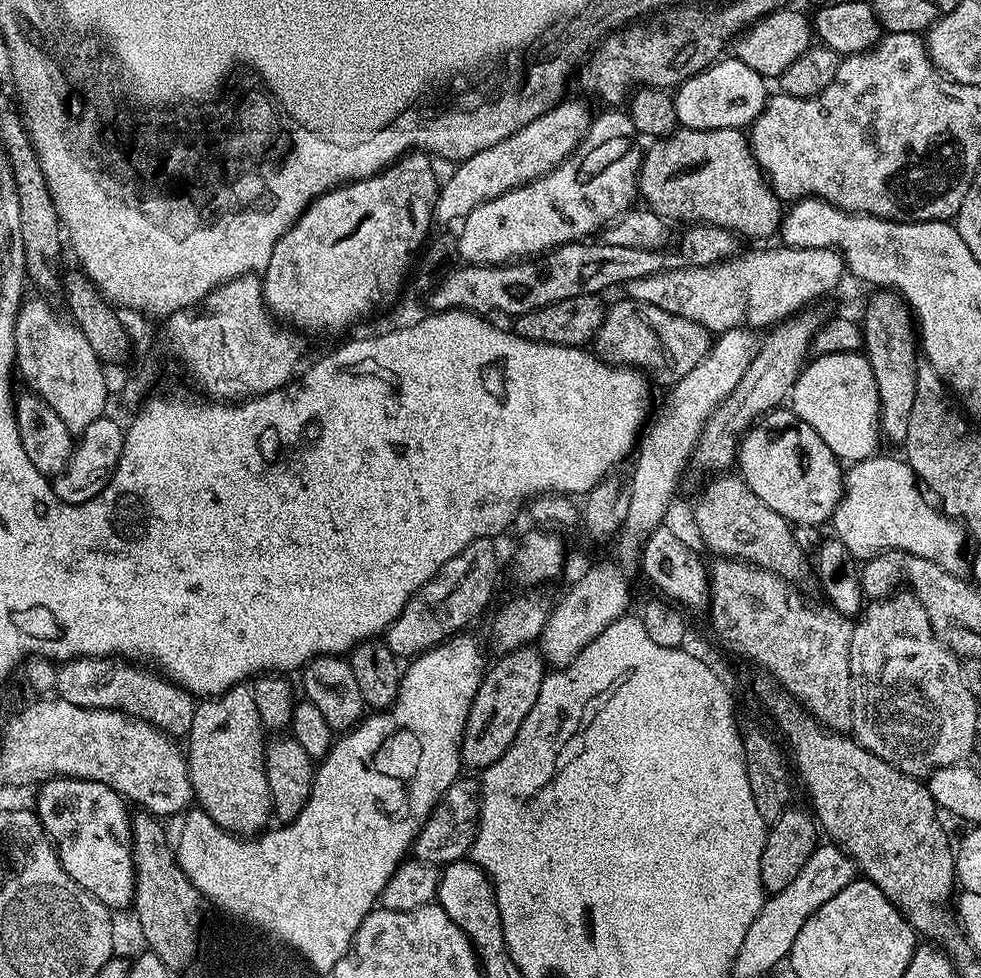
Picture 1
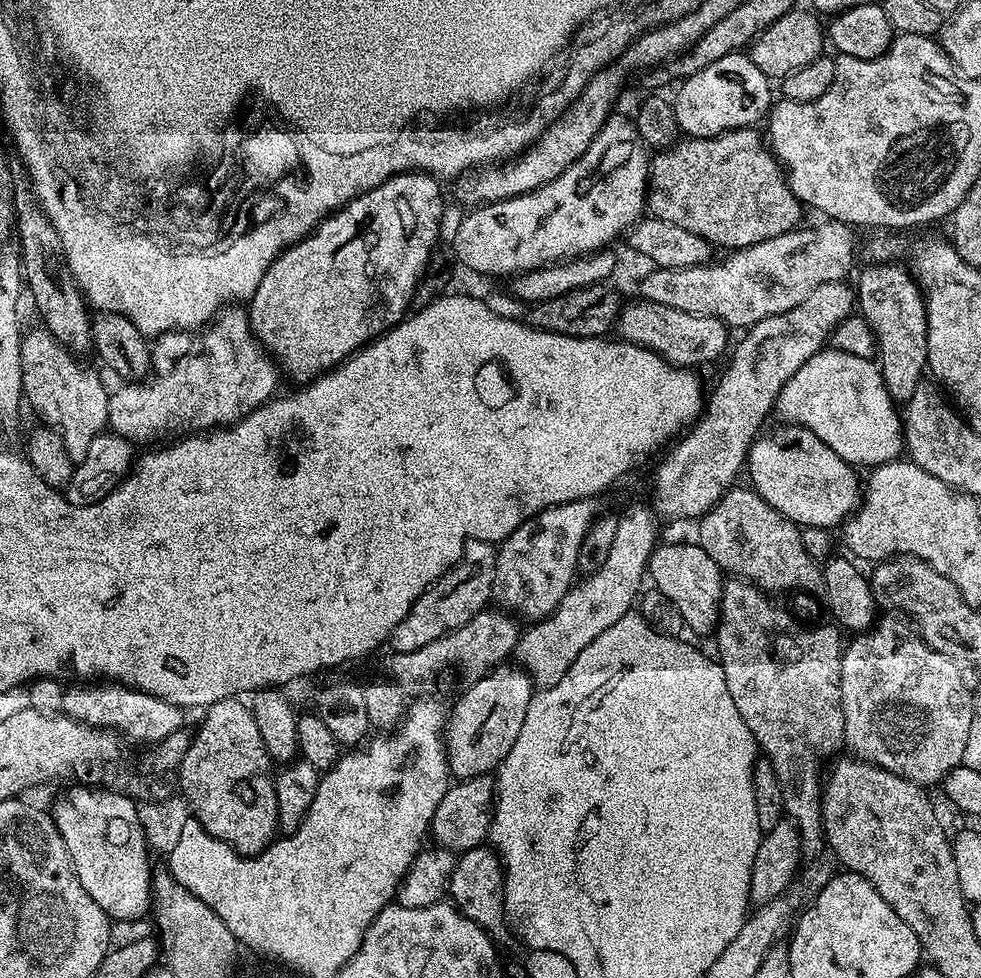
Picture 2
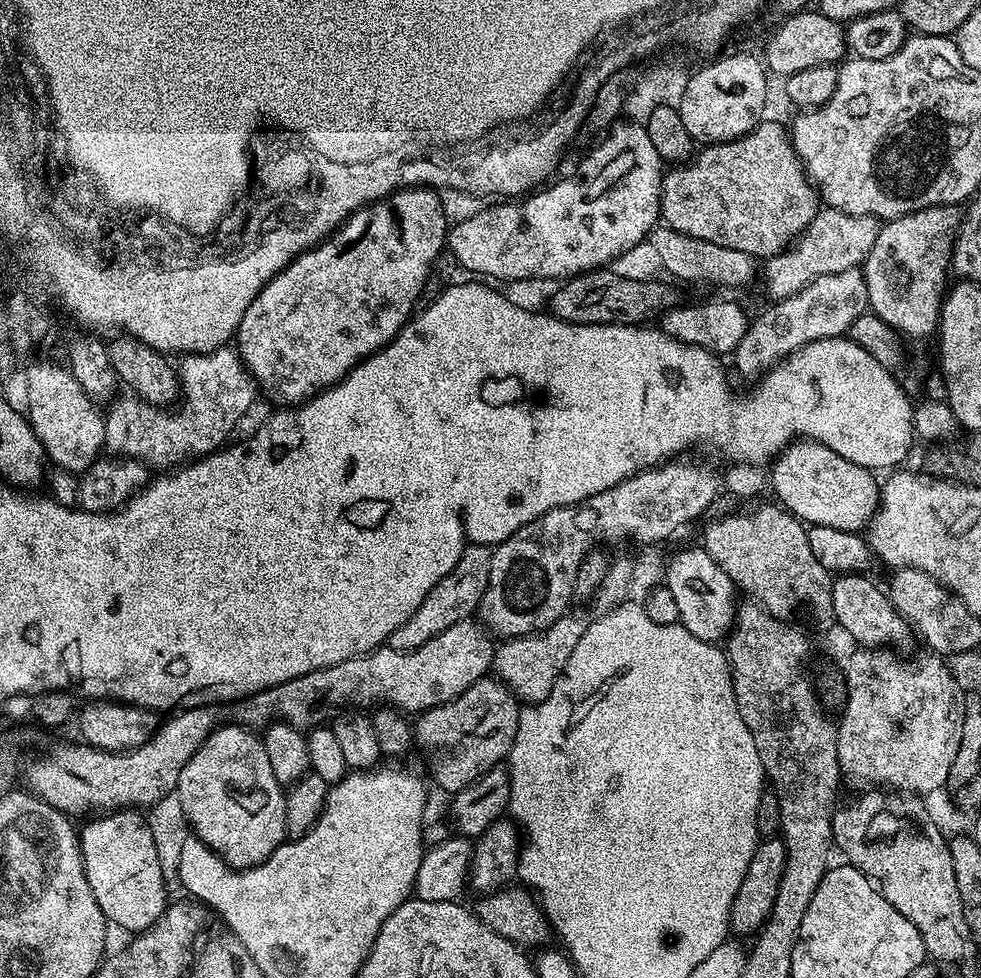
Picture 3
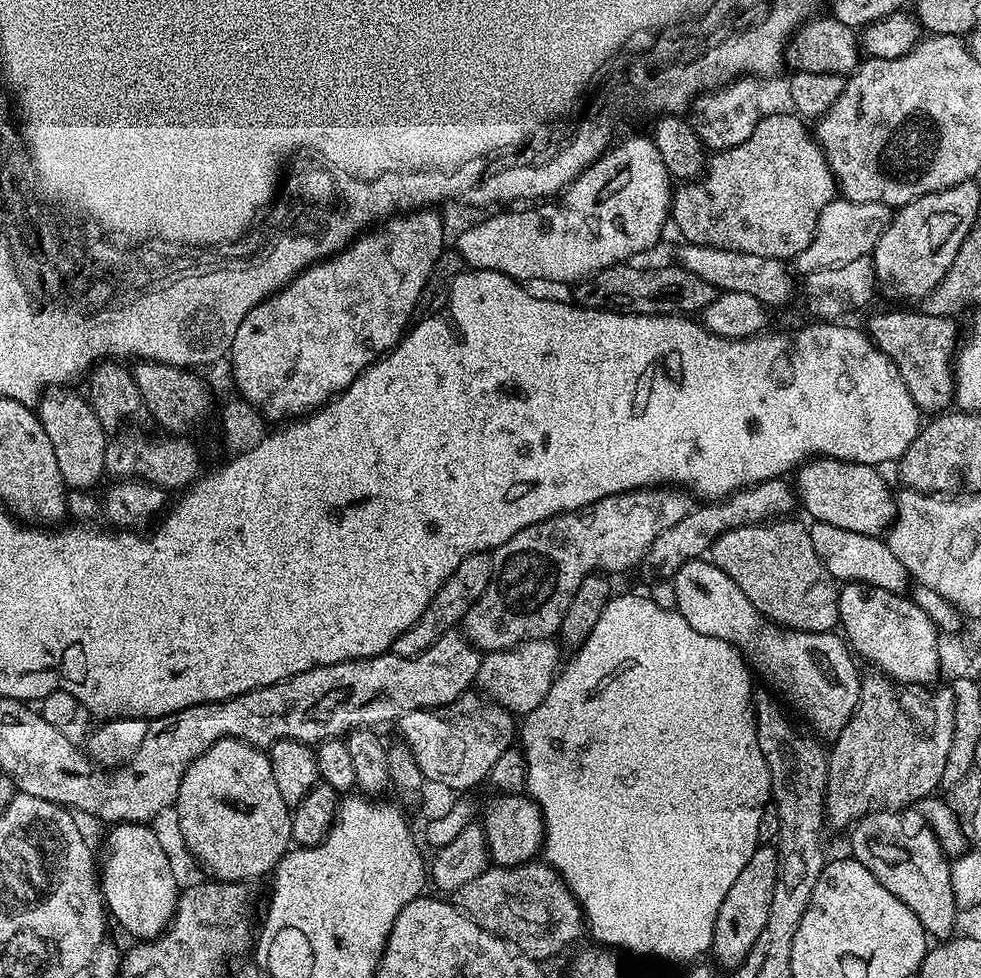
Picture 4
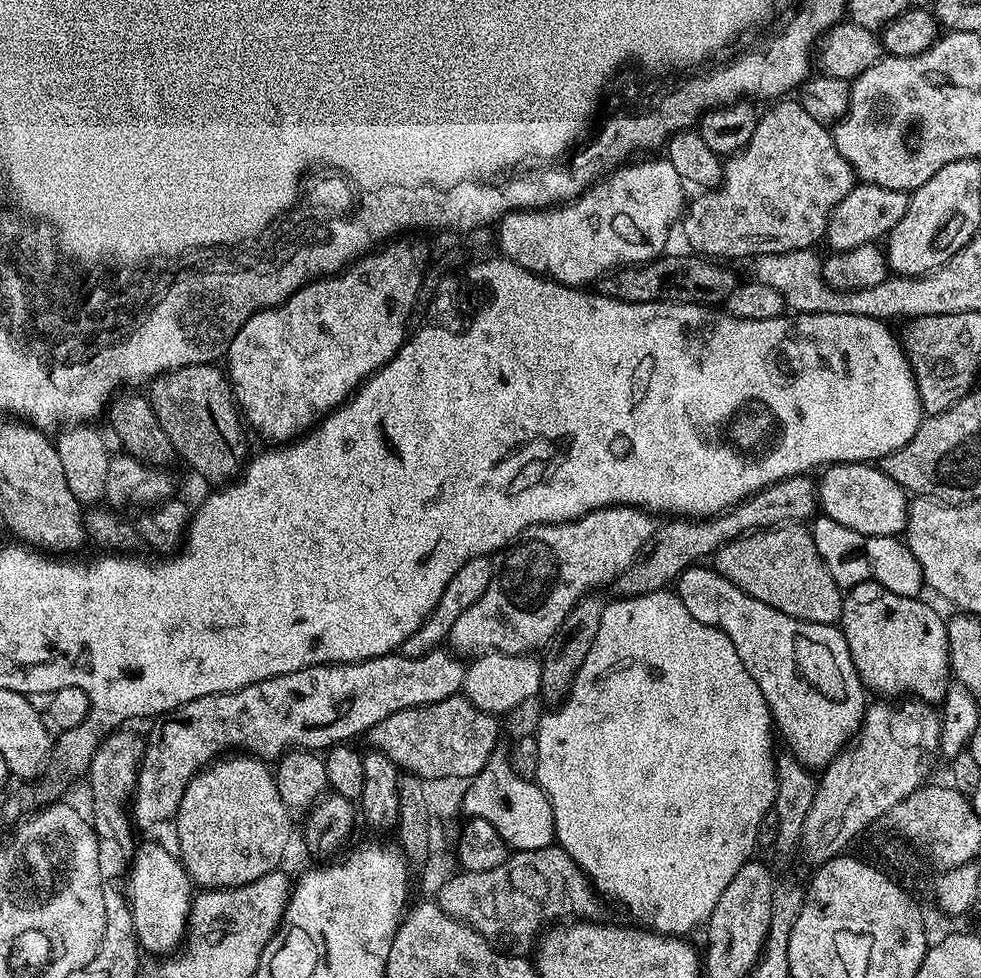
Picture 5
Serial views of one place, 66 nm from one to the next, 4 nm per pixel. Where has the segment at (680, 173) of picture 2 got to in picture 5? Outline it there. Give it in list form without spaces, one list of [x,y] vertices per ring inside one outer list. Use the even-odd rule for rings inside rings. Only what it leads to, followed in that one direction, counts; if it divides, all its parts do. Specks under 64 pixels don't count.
[[[784,98],[776,104],[768,113],[761,115],[757,119],[754,126],[754,134],[750,138],[750,142],[746,142],[746,146],[739,152],[732,153],[722,164],[722,175],[719,184],[711,190],[704,190],[699,193],[700,197],[696,201],[689,203],[686,208],[686,215],[683,217],[684,236],[688,239],[688,244],[693,253],[699,254],[705,258],[717,258],[721,256],[724,260],[740,260],[743,256],[747,258],[755,258],[757,256],[765,256],[766,254],[778,254],[779,252],[789,252],[795,248],[812,248],[816,243],[825,239],[828,231],[828,217],[832,211],[838,206],[838,202],[842,202],[842,198],[846,198],[846,194],[850,194],[850,190],[857,183],[857,178],[852,167],[845,162],[834,142],[831,131],[822,122],[818,122],[814,118],[810,118],[810,114],[806,114],[806,110],[800,105],[799,99]]]

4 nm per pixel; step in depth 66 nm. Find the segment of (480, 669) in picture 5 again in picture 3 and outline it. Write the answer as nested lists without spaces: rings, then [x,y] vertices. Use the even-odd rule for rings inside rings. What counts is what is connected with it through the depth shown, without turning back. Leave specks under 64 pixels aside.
[[[565,614],[558,618],[543,632],[532,632],[528,636],[513,636],[505,639],[496,649],[496,657],[492,660],[495,675],[503,682],[517,700],[525,705],[538,704],[554,690],[554,682],[566,670],[566,662],[570,662],[570,654],[574,654],[574,646],[578,646],[578,638],[587,630],[589,621],[580,616]]]

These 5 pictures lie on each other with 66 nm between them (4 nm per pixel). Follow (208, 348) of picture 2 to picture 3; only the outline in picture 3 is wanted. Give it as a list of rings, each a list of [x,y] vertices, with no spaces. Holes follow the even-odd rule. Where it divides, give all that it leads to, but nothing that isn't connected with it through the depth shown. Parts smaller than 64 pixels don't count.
[[[225,346],[216,348],[213,352],[194,352],[183,357],[178,364],[180,392],[177,412],[167,412],[164,406],[157,406],[141,399],[135,394],[113,399],[104,417],[106,434],[104,435],[104,448],[109,453],[119,454],[124,458],[139,460],[149,469],[171,470],[177,466],[183,466],[199,457],[208,456],[225,447],[228,435],[236,428],[236,423],[247,414],[256,400],[258,385],[252,378],[251,372],[244,366],[239,351],[235,347]]]

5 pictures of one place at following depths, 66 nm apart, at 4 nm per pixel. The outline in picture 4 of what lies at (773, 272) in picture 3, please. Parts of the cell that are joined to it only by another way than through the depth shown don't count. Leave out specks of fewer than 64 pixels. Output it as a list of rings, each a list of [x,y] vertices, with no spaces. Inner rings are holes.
[[[843,198],[831,200],[818,218],[810,246],[806,246],[806,250],[795,257],[795,271],[807,274],[823,268],[846,266],[846,262],[854,262],[854,258],[871,257],[878,238],[886,230],[893,215],[893,209],[887,208],[882,202],[854,202]]]

